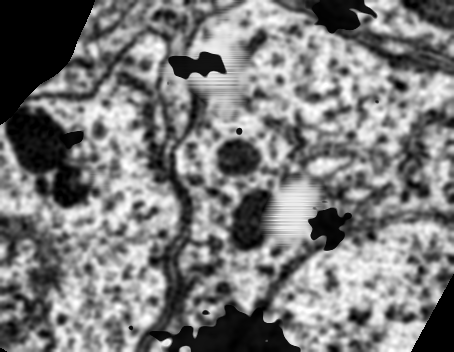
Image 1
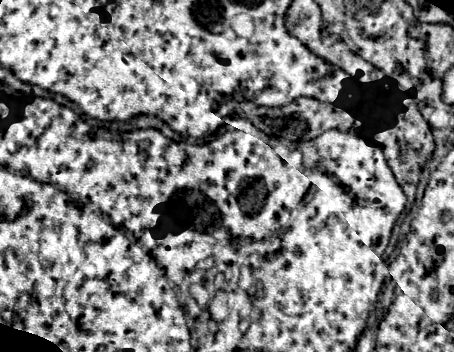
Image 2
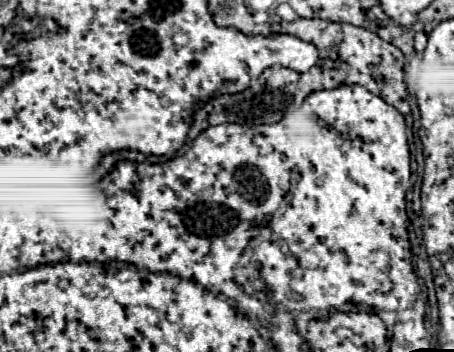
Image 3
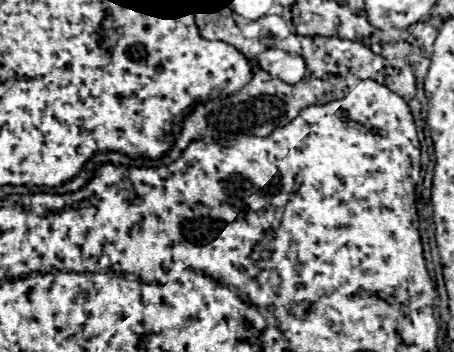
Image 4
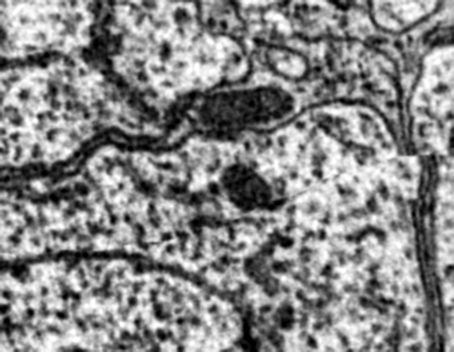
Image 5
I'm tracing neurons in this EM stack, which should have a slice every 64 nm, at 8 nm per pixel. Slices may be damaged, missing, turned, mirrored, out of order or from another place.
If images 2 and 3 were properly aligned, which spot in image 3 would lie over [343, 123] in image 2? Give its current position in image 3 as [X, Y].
[314, 77]

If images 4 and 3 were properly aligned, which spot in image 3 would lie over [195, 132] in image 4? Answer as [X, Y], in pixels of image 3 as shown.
[204, 122]

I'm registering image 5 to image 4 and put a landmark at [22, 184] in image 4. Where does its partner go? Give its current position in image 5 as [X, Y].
[23, 169]

